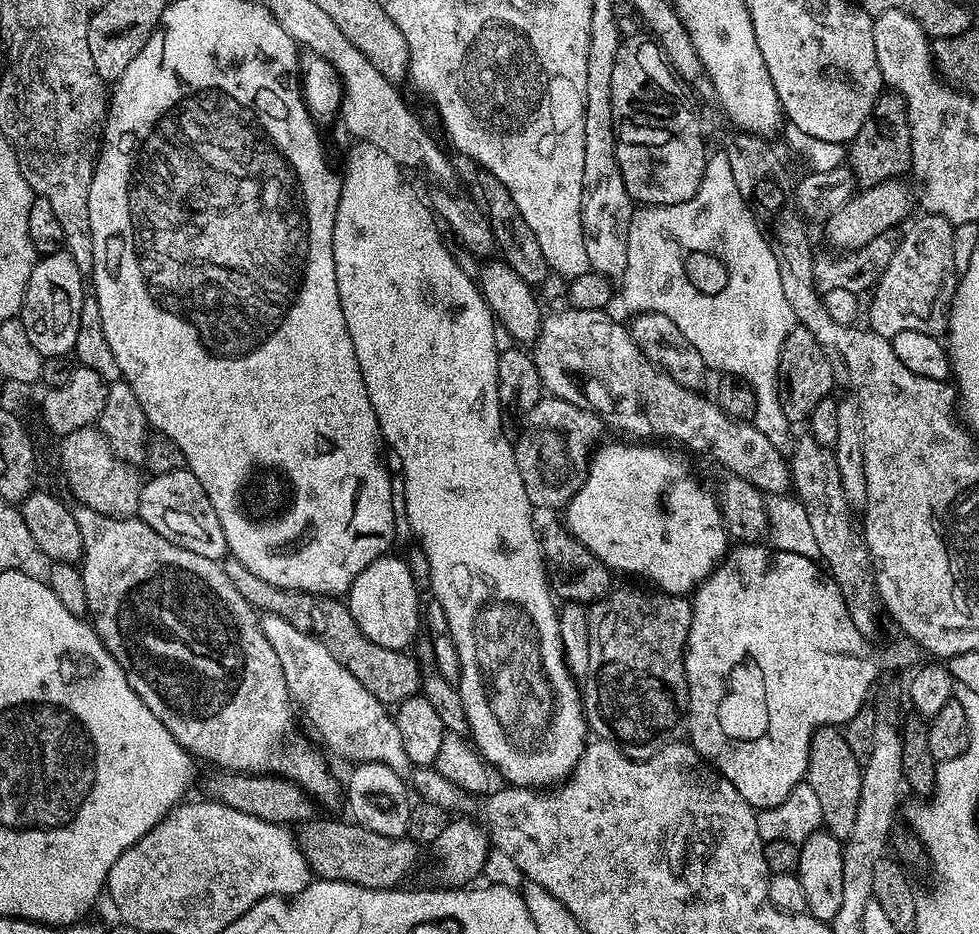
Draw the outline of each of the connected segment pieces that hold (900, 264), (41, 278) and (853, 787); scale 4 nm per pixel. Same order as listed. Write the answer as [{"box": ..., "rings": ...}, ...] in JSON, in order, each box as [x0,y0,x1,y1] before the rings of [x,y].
[{"box":[866,214,958,338],"rings":[[[931,214],[921,215],[921,220],[909,230],[905,236],[899,237],[894,258],[890,258],[890,266],[876,281],[871,293],[872,309],[867,309],[866,320],[871,331],[889,338],[902,334],[905,330],[918,330],[918,334],[930,334],[939,337],[948,326],[948,309],[952,296],[956,293],[958,273],[954,266],[954,226],[946,218]]]},{"box":[18,250,86,356],"rings":[[[66,250],[40,256],[30,270],[26,294],[18,319],[26,326],[26,334],[41,356],[68,356],[76,347],[78,314],[86,295],[86,276],[78,270],[78,262]]]},{"box":[806,726,862,842],"rings":[[[829,726],[818,729],[812,735],[806,783],[812,787],[819,804],[822,805],[823,827],[842,842],[848,839],[850,830],[854,830],[854,818],[858,814],[858,798],[862,790],[861,771],[861,761],[856,760],[854,754],[850,754],[850,746],[846,746],[843,731]]]}]

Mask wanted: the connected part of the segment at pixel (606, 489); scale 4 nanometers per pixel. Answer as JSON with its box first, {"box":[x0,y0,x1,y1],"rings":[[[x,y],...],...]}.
{"box":[563,442,730,597],"rings":[[[648,442],[628,443],[632,444],[601,443],[591,453],[584,484],[563,509],[563,523],[572,536],[613,573],[633,572],[649,580],[644,582],[659,591],[687,597],[730,551],[730,537],[724,527],[724,516],[720,513],[720,501],[696,481],[695,474],[682,457],[651,448]]]}

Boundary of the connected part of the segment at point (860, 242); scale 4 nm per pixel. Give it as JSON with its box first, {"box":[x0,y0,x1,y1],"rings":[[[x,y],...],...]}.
{"box":[822,178,918,253],"rings":[[[904,178],[887,180],[878,186],[857,191],[840,209],[830,214],[822,224],[824,236],[832,247],[829,249],[839,250],[841,253],[852,252],[866,246],[866,242],[871,242],[873,238],[878,238],[878,234],[899,229],[899,224],[911,214],[912,204],[914,208],[918,200],[913,185],[908,185],[906,181]]]}

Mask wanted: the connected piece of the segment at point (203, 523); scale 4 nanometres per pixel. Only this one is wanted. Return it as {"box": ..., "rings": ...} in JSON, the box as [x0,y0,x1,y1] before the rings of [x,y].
{"box":[138,467,229,562],"rings":[[[187,467],[145,479],[140,490],[138,516],[146,522],[146,526],[162,534],[162,538],[174,546],[194,550],[194,554],[202,554],[202,558],[220,562],[229,555],[226,534],[222,534],[222,522],[218,522],[218,514],[214,506],[210,506],[210,498],[206,498],[202,482],[198,482]]]}

